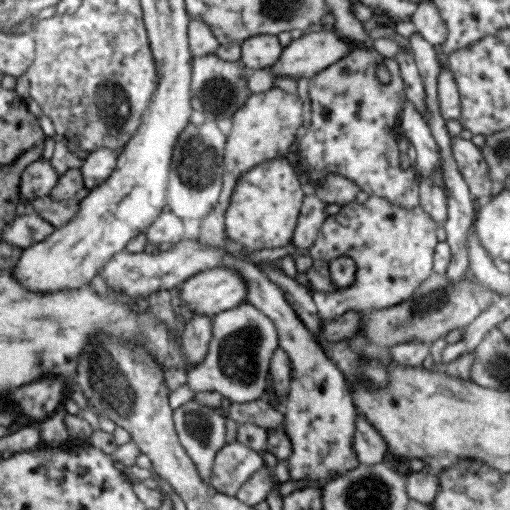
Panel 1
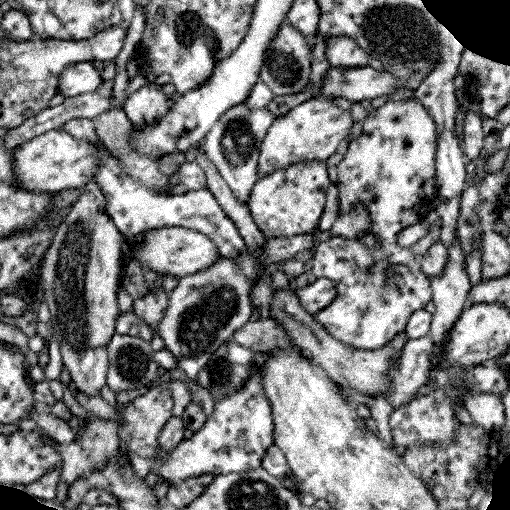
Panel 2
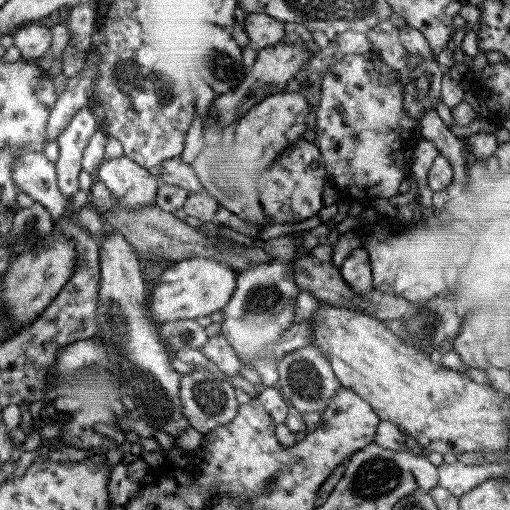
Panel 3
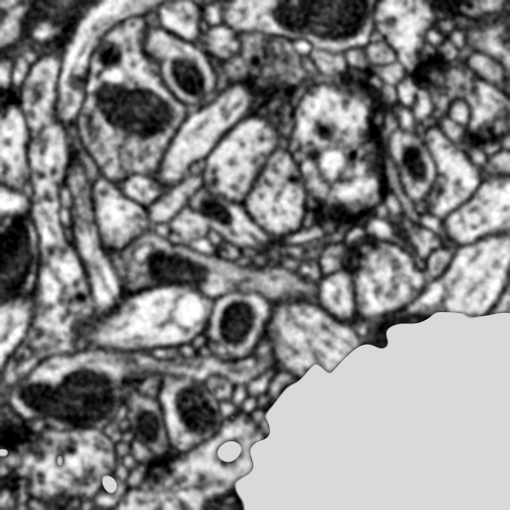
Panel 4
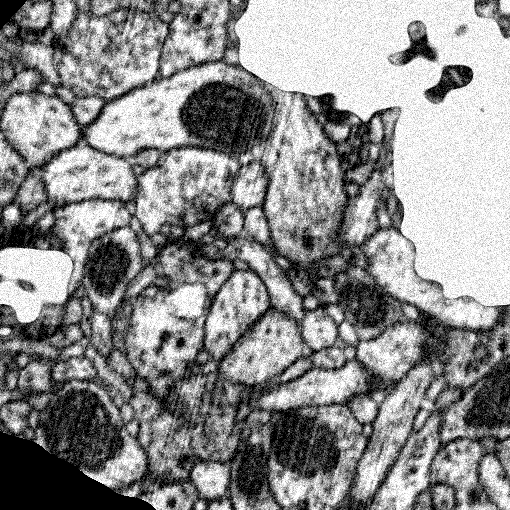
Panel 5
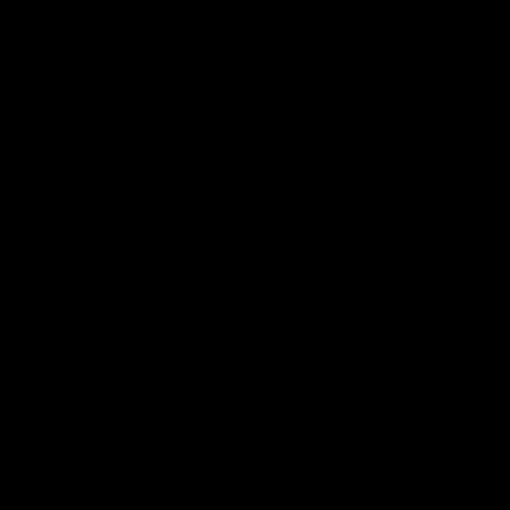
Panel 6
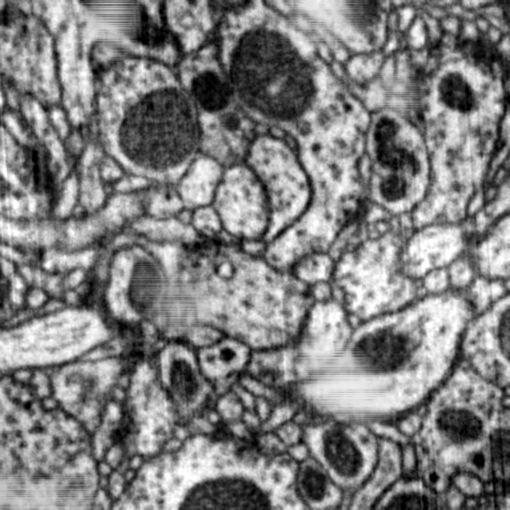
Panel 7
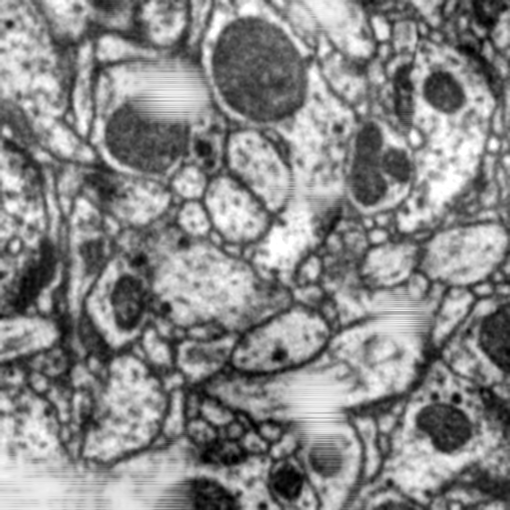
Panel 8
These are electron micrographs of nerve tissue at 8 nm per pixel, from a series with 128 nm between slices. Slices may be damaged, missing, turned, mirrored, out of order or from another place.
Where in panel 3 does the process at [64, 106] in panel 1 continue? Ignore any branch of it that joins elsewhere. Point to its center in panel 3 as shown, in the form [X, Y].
[142, 96]

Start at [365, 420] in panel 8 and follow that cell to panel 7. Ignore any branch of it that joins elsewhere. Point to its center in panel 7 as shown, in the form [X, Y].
[389, 470]

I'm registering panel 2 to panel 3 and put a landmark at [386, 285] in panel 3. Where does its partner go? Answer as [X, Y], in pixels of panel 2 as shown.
[337, 328]

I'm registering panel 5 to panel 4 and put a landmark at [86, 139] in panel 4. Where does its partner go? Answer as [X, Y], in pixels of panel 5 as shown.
[367, 461]

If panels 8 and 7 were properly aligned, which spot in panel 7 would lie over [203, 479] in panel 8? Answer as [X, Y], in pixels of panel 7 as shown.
[222, 483]

